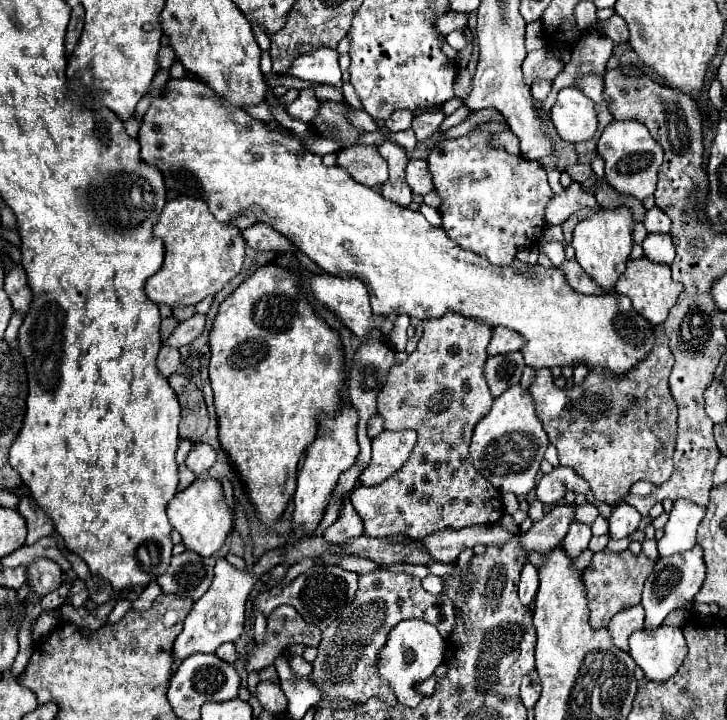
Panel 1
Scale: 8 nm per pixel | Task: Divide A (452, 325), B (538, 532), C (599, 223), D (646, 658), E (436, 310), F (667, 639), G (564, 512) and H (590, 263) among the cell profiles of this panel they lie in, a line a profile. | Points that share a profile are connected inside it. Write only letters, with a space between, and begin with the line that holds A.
A
B G
C H
D F
E

